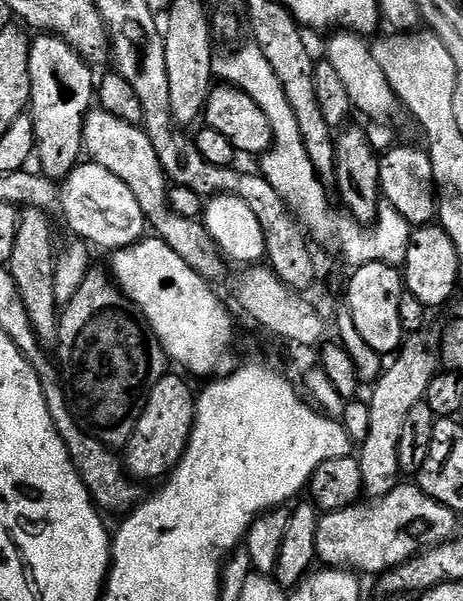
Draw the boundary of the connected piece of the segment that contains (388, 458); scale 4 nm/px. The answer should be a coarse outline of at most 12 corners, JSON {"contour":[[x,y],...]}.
{"contour":[[414,334],[368,396],[356,459],[371,501],[399,484],[398,447],[439,353]]}

